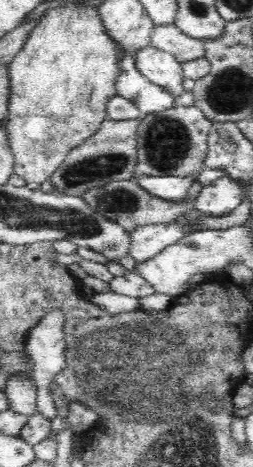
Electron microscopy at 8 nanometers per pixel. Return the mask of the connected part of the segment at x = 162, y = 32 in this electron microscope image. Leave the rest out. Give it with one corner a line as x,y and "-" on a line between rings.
174,24
156,26
151,36
151,45
171,53
180,63
203,57
203,44
204,41
185,36

